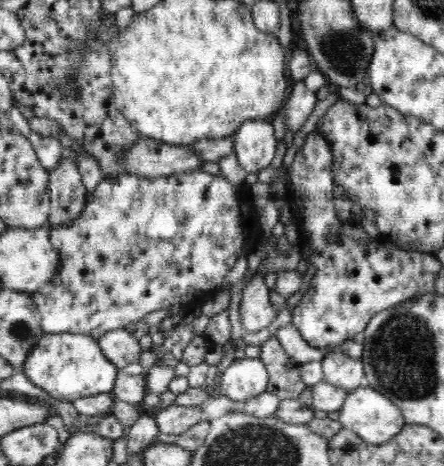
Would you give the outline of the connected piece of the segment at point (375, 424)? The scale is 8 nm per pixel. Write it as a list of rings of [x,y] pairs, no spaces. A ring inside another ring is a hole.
[[[366,384],[348,393],[345,404],[339,410],[338,420],[343,428],[355,432],[363,441],[373,446],[391,441],[406,424],[401,408]]]

